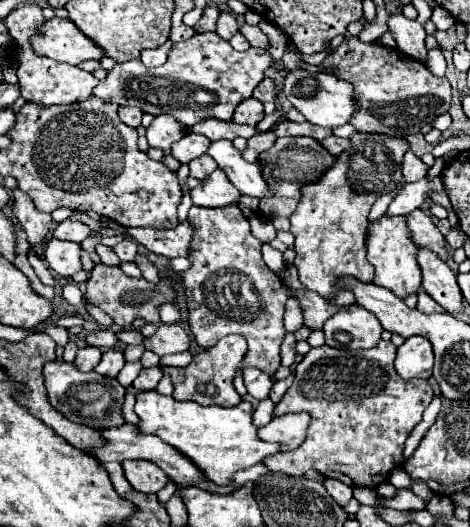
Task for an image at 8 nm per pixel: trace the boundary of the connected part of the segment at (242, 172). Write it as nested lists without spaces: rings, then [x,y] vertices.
[[[230,140],[212,142],[206,154],[216,160],[218,168],[224,170],[228,180],[242,194],[248,194],[248,196],[254,196],[254,198],[270,196],[270,188],[260,174],[260,166],[256,162],[246,162],[242,158],[240,150],[236,150]]]

